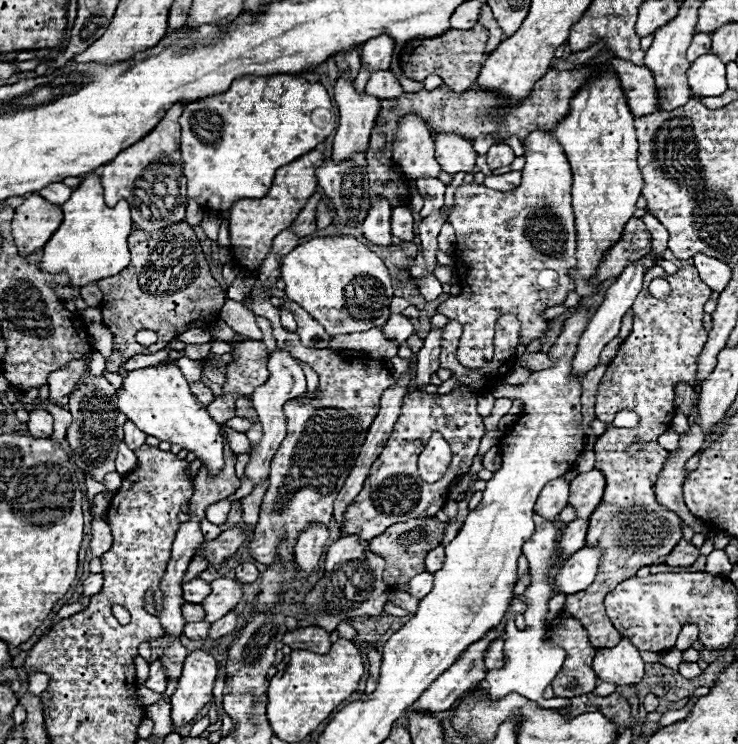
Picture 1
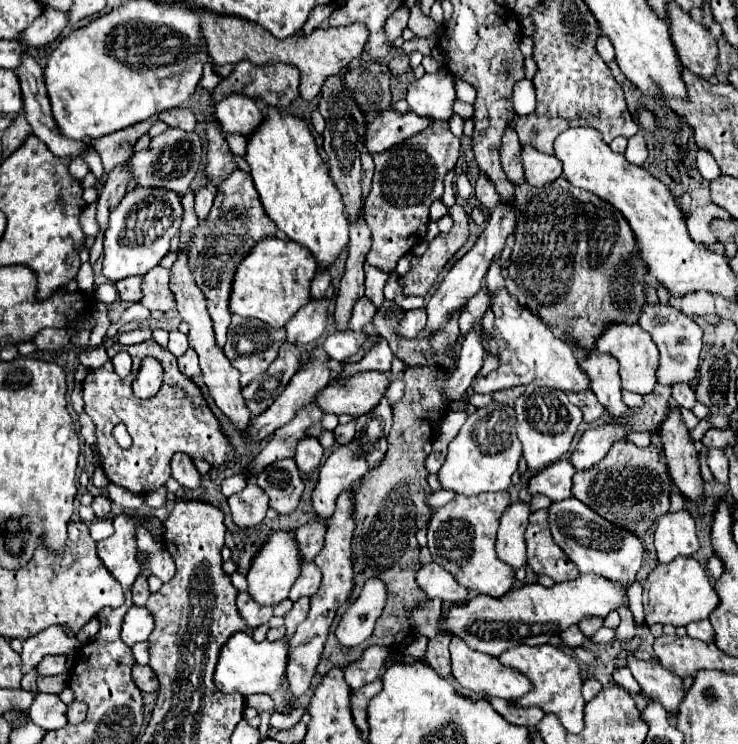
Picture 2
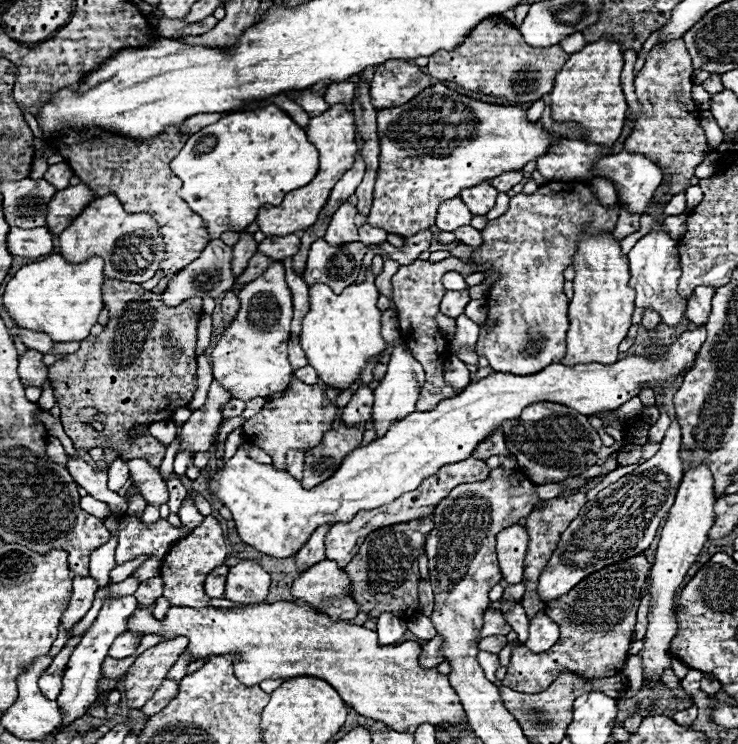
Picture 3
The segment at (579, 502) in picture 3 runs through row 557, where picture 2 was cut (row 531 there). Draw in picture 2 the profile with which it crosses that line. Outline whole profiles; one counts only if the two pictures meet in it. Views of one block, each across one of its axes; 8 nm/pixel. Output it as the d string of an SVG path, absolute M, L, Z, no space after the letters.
M548 508L530 516L530 524L526 528L526 548L528 566L535 574L554 578L555 583L574 580L579 576L578 568L552 540L552 532L548 530Z

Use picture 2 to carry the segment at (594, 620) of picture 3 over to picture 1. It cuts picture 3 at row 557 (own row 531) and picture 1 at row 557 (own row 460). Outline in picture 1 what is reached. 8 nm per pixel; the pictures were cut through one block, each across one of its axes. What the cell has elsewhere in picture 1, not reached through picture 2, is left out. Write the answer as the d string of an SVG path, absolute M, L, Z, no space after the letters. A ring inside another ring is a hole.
M658 264L652 266L644 274L642 290L632 304L632 334L624 340L616 358L608 364L608 370L596 390L596 418L608 424L608 430L596 442L596 468L604 474L606 488L602 502L590 516L586 546L598 546L602 556L596 580L584 592L566 596L560 610L562 618L572 616L584 624L594 648L612 648L622 640L612 622L604 618L604 596L620 582L636 576L642 566L660 564L682 540L680 518L666 506L658 504L654 492L658 474L668 458L668 452L658 444L658 436L670 428L674 418L674 386L680 382L696 386L698 356L708 340L702 316L710 294L712 290L698 278L694 266L682 268L676 274L666 274ZM654 278L666 278L670 282L672 292L666 300L658 300L648 292L648 284ZM620 410L636 412L640 416L640 426L612 426L612 420ZM634 442L640 442L640 450L630 456L626 454L626 448Z

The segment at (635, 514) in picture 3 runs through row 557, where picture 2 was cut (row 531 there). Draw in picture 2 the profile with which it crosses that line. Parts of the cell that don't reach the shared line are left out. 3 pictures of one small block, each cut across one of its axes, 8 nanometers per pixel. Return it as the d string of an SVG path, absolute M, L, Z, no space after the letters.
M576 498L554 502L550 506L548 522L550 522L556 544L578 566L580 574L604 576L606 580L620 584L620 588L624 590L636 580L636 574L644 558L644 542L636 534L626 532L624 528L604 520L602 516L592 512L592 508L588 508L584 502Z

